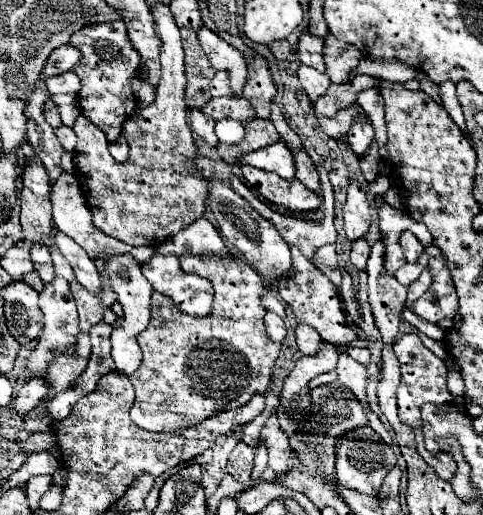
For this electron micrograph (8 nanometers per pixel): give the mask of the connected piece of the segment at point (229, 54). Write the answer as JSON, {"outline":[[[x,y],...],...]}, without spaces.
{"outline":[[[205,25],[199,29],[197,35],[199,35],[199,43],[201,43],[205,55],[209,57],[211,65],[215,69],[223,69],[223,71],[229,73],[231,89],[233,89],[235,97],[241,97],[243,83],[247,79],[245,57]]]}

